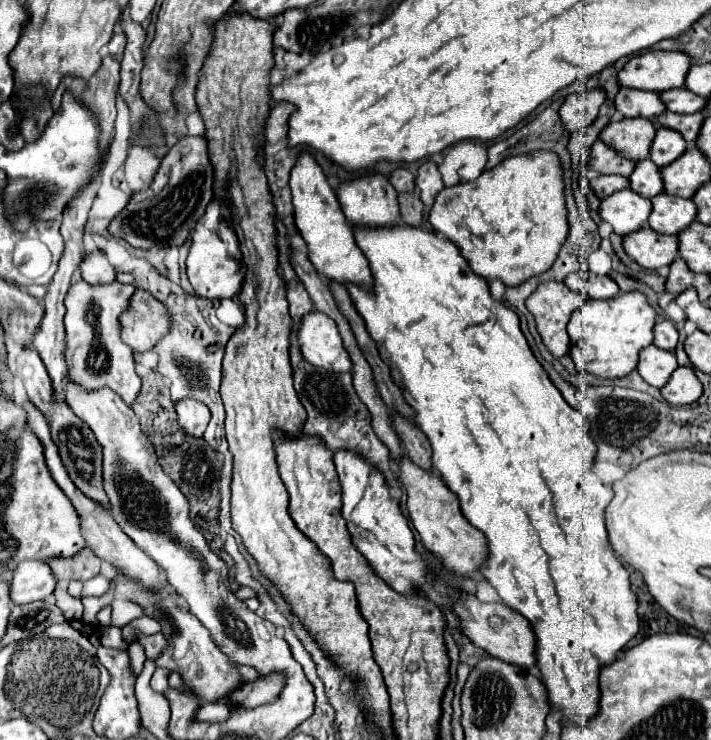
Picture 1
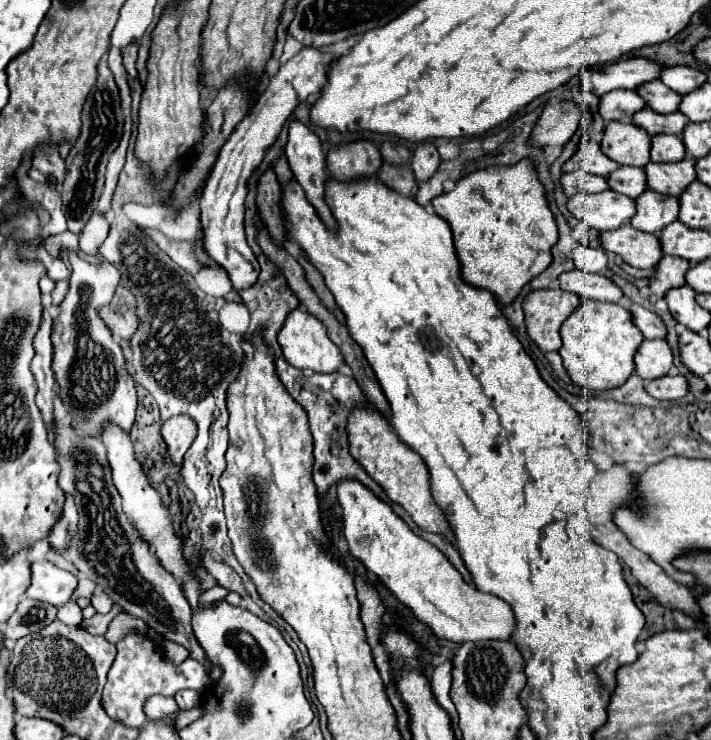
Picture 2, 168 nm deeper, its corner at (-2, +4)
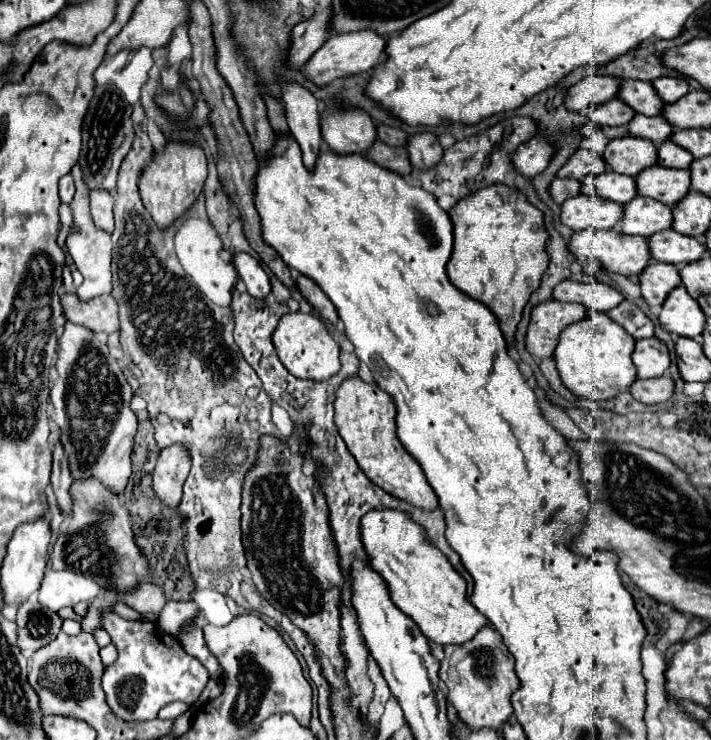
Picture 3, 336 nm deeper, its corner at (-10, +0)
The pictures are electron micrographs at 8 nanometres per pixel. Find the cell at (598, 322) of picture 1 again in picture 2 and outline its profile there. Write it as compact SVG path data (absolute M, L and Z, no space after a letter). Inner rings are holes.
M581 300L581 306L561 326L563 348L559 350L563 366L571 380L587 390L617 388L633 374L633 356L643 340L643 334L631 324L631 312L621 304Z

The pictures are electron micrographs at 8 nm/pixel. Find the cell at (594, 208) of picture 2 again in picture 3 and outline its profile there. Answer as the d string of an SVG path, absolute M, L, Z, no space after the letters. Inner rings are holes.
M577 194L561 204L559 220L571 230L587 230L587 228L611 230L619 224L621 216L623 206L619 206L617 202L593 198L589 194Z

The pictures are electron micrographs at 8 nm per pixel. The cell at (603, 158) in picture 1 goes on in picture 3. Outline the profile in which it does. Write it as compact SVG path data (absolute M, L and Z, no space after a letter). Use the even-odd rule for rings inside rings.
M579 148L565 164L563 168L559 168L557 176L559 178L575 178L575 180L585 180L589 176L595 176L595 174L601 174L605 172L605 162L601 156L593 154L591 150L585 150L585 148Z

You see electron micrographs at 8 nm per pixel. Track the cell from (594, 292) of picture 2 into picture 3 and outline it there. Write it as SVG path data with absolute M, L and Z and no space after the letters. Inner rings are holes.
M565 280L553 288L553 298L559 302L577 302L595 312L607 312L623 300L623 296L615 288L593 280L591 282Z

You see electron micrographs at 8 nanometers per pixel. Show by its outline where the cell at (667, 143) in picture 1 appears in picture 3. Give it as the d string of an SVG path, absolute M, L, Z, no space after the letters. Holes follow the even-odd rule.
M665 140L665 142L659 146L657 154L659 154L659 160L657 160L657 162L659 162L661 166L667 166L667 168L689 168L689 164L691 164L691 160L693 160L693 156L691 156L685 148L677 146L677 144L671 142L671 140Z

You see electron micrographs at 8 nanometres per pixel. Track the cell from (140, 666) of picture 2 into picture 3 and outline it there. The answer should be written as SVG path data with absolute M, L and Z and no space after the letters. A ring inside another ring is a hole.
M107 614L103 628L109 632L111 642L117 646L119 658L103 672L103 692L111 710L123 720L153 720L157 712L175 700L193 706L199 702L209 674L205 666L189 656L177 638L165 634L149 620L127 620L119 614Z

